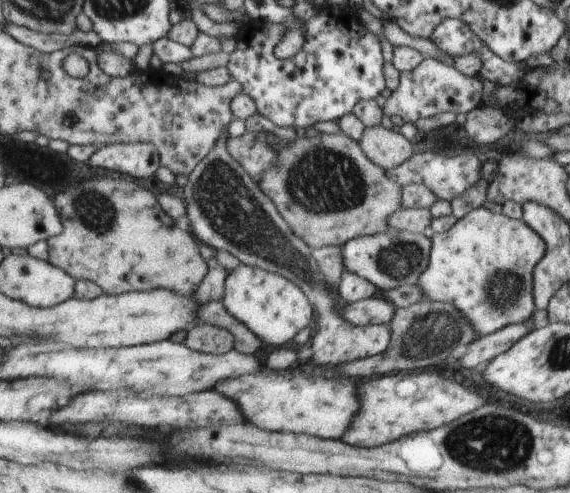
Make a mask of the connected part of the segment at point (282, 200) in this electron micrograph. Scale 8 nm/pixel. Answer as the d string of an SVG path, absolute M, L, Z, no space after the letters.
M272 132L272 137L274 138L274 151L278 154L278 166L267 169L260 179L259 186L263 193L265 193L275 204L276 209L283 218L287 218L289 226L300 239L303 239L311 249L316 249L319 247L324 247L327 245L344 245L348 240L356 239L360 236L365 235L376 235L378 236L382 232L389 229L389 218L393 216L394 213L398 211L405 210L402 205L402 188L399 183L396 183L390 176L386 173L381 165L376 165L372 160L369 160L368 155L364 152L364 149L360 147L357 141L349 138L344 133L337 135L323 133L315 138L306 139L305 137L299 137L293 140L293 142L285 142L281 138L275 136Z

